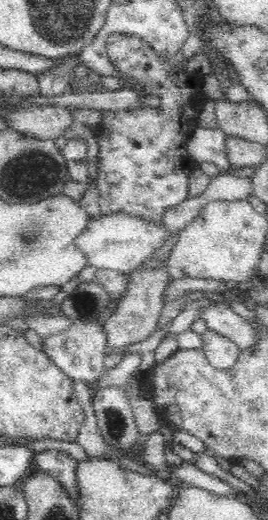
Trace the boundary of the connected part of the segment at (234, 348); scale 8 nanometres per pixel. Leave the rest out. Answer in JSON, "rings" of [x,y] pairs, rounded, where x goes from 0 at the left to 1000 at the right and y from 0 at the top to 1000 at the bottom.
{"rings":[[[787,633],[750,644],[750,654],[757,677],[787,704],[847,712],[881,702],[903,673],[866,654]]]}

